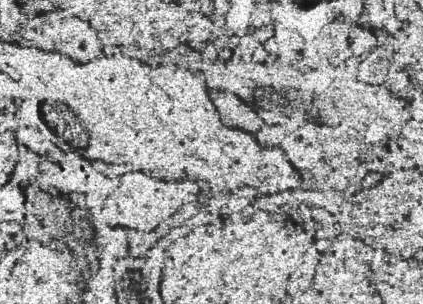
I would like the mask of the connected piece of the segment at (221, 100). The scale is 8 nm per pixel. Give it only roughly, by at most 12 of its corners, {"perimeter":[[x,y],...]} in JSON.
{"perimeter":[[210,92],[226,126],[254,134],[258,114],[236,94]]}

